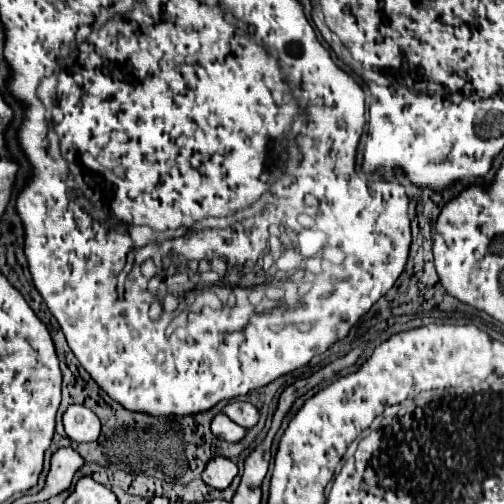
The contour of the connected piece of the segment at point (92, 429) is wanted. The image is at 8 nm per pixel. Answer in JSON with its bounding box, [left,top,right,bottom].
[64,404,100,442]

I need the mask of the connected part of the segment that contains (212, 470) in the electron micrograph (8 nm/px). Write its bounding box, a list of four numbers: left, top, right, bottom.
[202,456,238,490]

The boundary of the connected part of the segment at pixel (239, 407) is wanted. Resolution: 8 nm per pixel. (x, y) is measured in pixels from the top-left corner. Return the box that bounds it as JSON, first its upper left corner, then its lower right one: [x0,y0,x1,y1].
[224,400,258,428]

